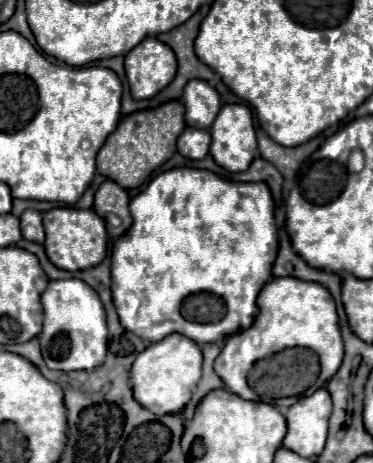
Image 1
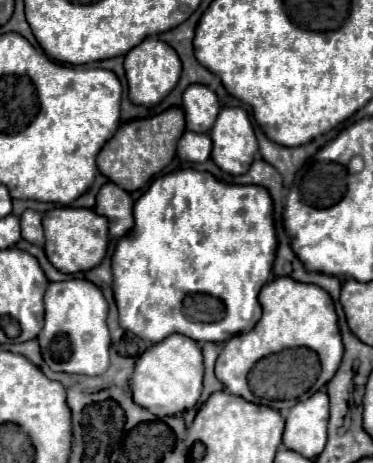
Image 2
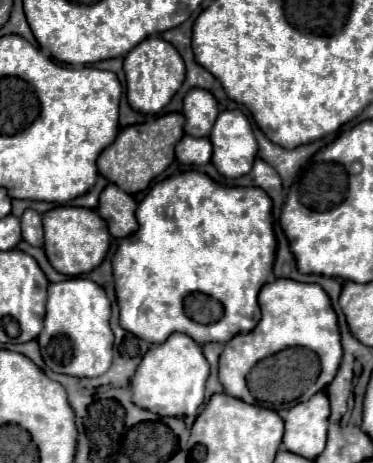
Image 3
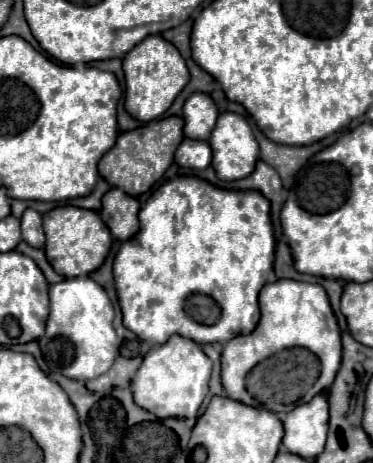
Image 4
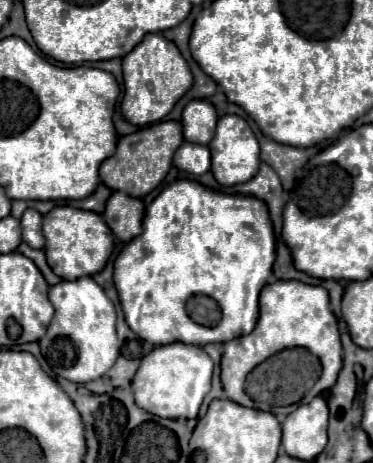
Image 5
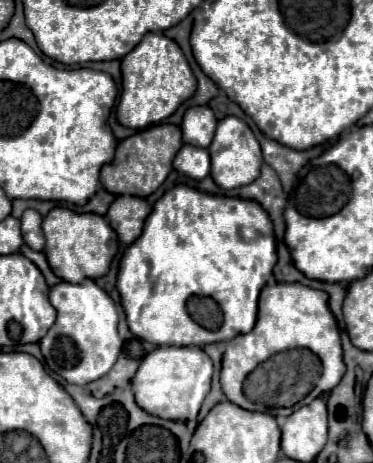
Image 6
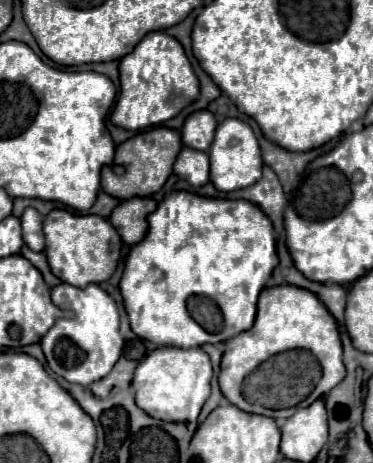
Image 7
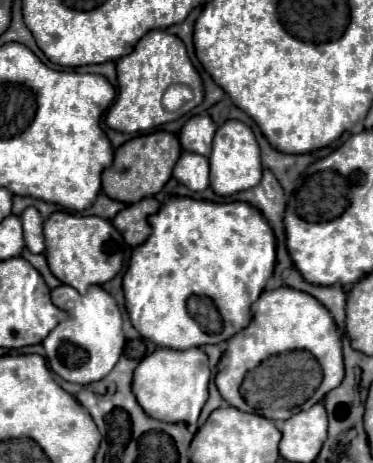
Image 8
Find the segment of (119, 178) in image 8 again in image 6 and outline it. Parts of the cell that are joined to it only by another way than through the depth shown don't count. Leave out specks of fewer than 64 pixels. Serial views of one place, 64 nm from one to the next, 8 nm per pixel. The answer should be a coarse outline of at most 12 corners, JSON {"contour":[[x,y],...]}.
{"contour":[[174,124],[118,142],[100,172],[114,196],[158,190],[182,148]]}

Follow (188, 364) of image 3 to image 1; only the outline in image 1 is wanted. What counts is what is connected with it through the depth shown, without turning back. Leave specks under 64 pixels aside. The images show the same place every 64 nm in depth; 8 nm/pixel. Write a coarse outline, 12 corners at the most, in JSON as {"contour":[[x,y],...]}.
{"contour":[[170,334],[130,370],[138,404],[178,414],[202,374],[194,340]]}

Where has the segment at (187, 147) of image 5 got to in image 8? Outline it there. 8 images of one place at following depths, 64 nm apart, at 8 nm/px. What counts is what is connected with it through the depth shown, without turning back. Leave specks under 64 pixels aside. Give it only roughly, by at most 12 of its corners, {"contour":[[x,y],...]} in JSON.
{"contour":[[182,152],[174,178],[192,192],[208,188],[208,158]]}

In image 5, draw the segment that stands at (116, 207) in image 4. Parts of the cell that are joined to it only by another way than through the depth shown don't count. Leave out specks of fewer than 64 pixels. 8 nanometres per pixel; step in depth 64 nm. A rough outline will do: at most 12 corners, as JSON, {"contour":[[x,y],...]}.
{"contour":[[114,192],[104,220],[120,242],[142,232],[144,202]]}

